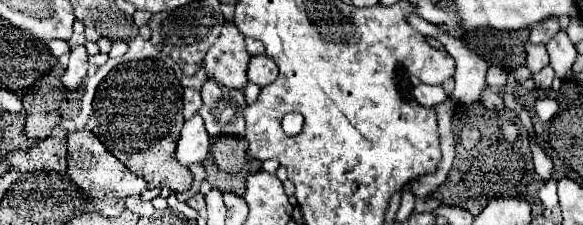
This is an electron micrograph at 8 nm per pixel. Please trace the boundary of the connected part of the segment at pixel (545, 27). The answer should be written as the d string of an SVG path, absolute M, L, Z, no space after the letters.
M553 16L553 18L547 18L547 20L541 20L537 22L535 26L531 26L531 42L533 44L539 44L539 42L549 42L551 36L559 30L559 20Z

